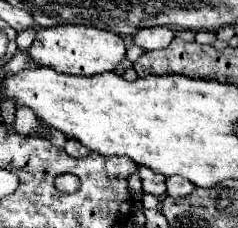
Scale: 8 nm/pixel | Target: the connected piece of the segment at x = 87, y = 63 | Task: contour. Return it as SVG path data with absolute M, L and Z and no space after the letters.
M56 25L36 31L36 39L28 55L38 67L52 67L58 73L96 75L104 71L114 71L126 55L126 45L124 39L112 31L96 31L96 27Z

